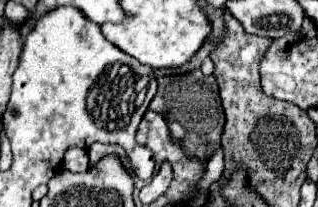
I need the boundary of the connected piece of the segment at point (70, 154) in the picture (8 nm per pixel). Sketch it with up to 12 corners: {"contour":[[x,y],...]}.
{"contour":[[69,148],[63,168],[87,172],[89,156],[81,148]]}

